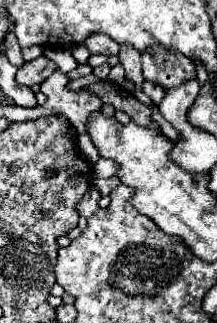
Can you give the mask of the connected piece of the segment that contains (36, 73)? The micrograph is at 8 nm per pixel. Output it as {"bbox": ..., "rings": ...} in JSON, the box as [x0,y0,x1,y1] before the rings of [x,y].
{"bbox":[16,55,56,87],"rings":[[[40,55],[40,57],[36,57],[34,61],[28,61],[28,63],[24,63],[20,69],[18,69],[18,73],[16,73],[16,81],[20,83],[20,85],[26,85],[26,87],[32,87],[32,85],[40,85],[50,73],[54,73],[56,71],[56,65],[50,61],[50,59],[46,59],[44,55]]]}

